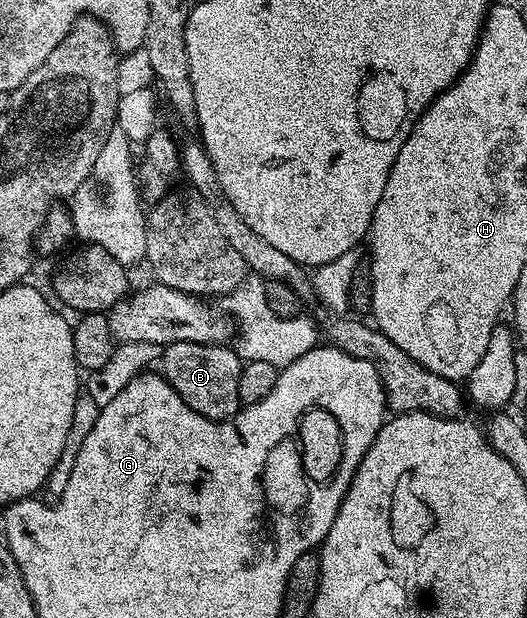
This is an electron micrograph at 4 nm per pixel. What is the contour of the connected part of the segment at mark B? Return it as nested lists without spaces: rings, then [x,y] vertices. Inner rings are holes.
[[[170,343],[163,346],[160,361],[164,364],[162,375],[182,395],[182,399],[198,415],[211,421],[225,421],[240,412],[238,375],[242,358],[235,348],[210,343]]]

